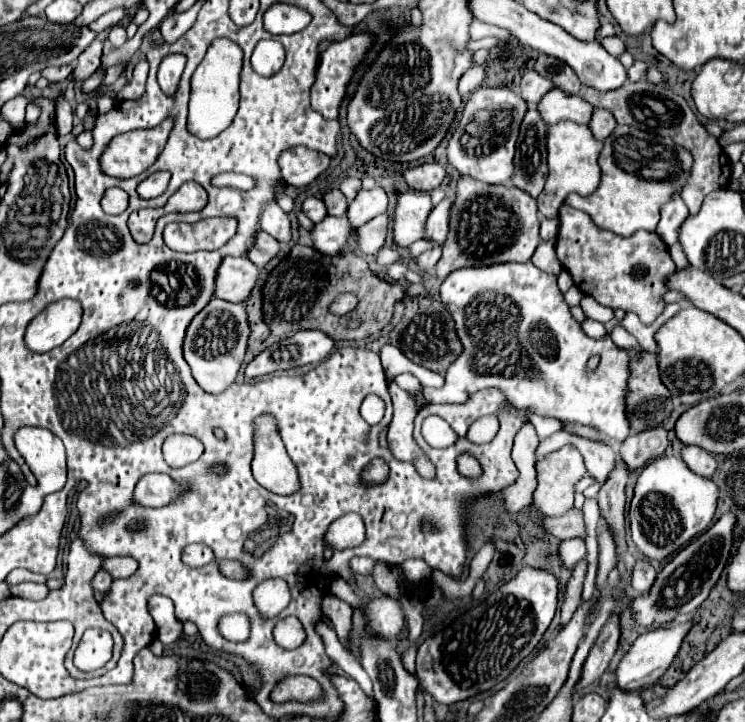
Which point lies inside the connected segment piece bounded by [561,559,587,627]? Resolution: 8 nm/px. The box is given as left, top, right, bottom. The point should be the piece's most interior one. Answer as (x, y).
(572, 600)

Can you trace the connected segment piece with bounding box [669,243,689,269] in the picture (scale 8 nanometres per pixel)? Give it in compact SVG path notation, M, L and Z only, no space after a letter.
M675 243L669 251L671 251L671 257L673 257L673 261L675 261L675 265L677 265L677 267L683 267L683 269L687 269L687 267L689 267L689 261L687 261L687 257L685 257L683 249L681 249L681 243Z

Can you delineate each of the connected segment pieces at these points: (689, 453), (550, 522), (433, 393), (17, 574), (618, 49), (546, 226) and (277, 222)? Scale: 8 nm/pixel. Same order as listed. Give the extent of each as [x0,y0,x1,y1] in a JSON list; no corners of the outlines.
[[681,445,719,477],[543,509,585,539],[423,261,631,439],[5,569,47,585],[599,37,625,57],[540,218,560,241],[259,201,291,243]]

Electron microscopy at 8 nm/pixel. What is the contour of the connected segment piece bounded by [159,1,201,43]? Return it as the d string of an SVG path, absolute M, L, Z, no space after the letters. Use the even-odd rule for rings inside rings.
M197 1L191 9L183 11L183 13L169 13L169 15L163 19L163 23L159 25L163 39L165 39L167 43L175 43L175 39L179 39L183 33L187 33L187 31L193 27L195 15L197 15L199 9L201 9L201 1Z

